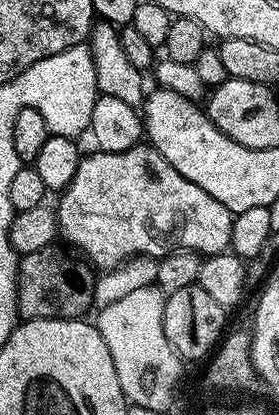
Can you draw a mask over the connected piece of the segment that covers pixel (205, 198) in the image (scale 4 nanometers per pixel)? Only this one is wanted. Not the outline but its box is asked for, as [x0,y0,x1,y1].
[57,143,233,270]

